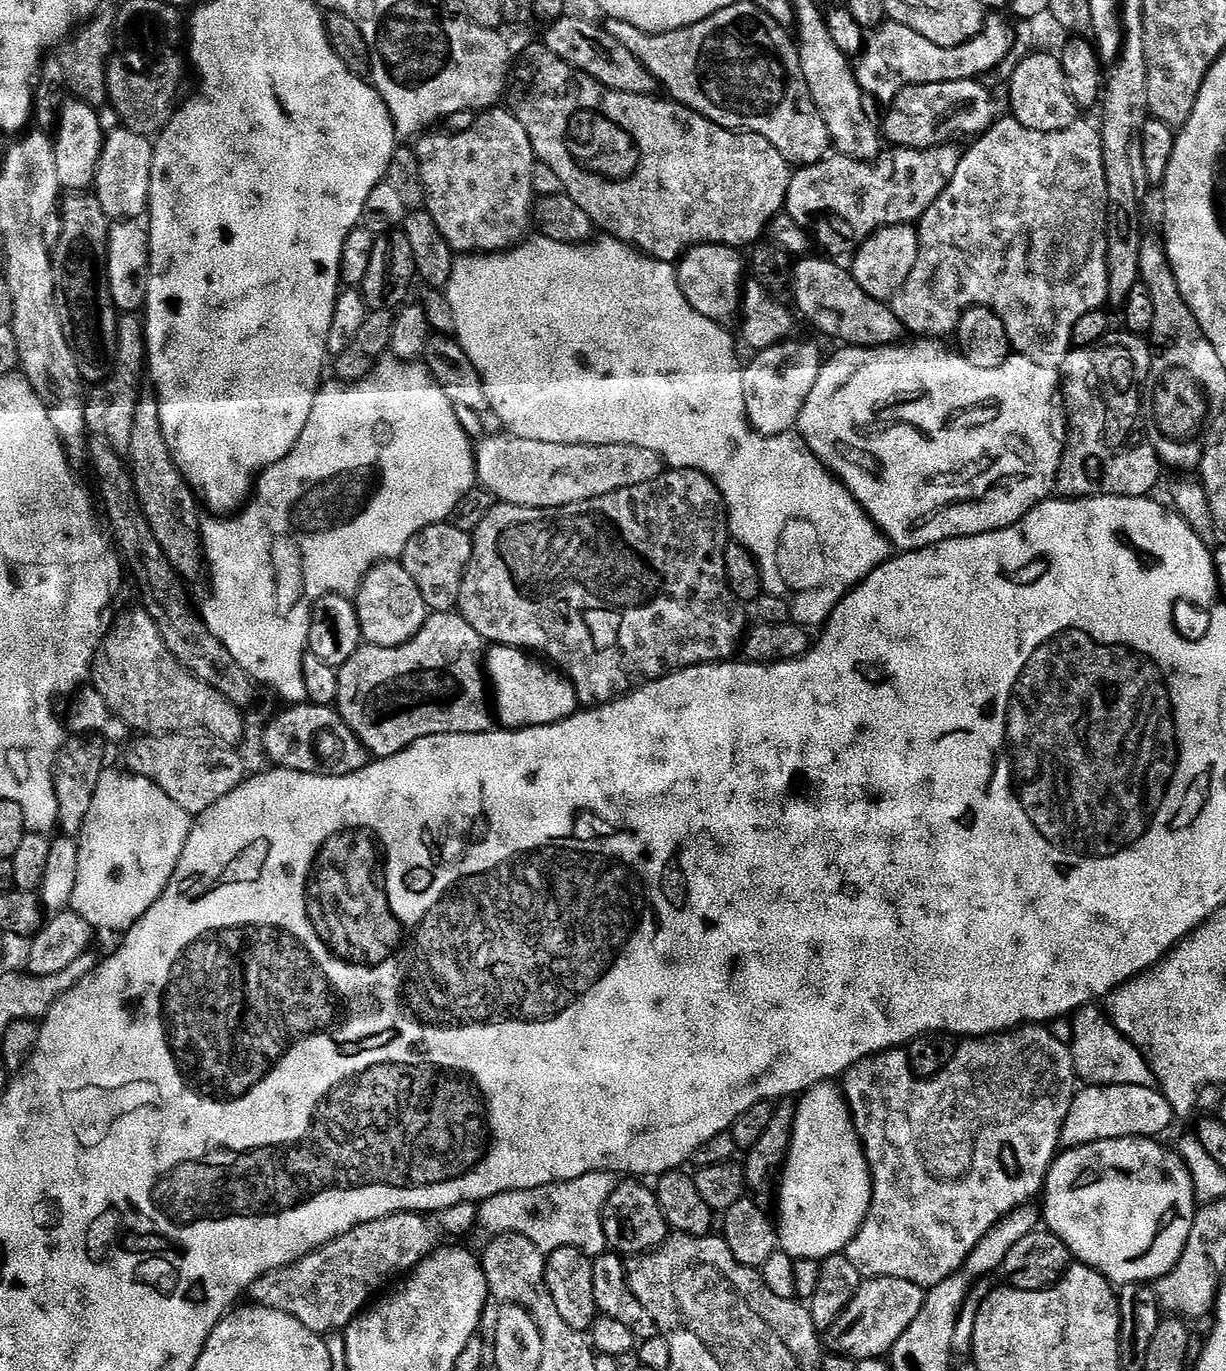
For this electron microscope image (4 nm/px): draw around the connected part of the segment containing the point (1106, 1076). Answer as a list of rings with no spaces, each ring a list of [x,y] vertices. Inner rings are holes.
[[[1100,1006],[1080,1008],[1071,1017],[1073,1038],[1072,1064],[1076,1068],[1077,1077],[1085,1085],[1109,1084],[1110,1086],[1146,1086],[1155,1085],[1156,1079],[1144,1056],[1121,1032],[1112,1025],[1107,1011]]]

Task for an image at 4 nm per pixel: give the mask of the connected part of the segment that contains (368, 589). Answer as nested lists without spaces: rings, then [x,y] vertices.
[[[385,562],[368,571],[354,597],[356,617],[365,645],[374,648],[398,648],[420,633],[430,610],[422,602],[417,588],[410,582],[399,562]]]

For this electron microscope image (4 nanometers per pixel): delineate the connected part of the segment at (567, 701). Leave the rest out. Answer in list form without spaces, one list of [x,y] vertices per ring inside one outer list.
[[[492,646],[487,649],[488,652],[488,676],[492,679],[492,688],[496,691],[496,710],[494,706],[494,716],[501,720],[508,728],[524,728],[523,730],[537,730],[544,729],[549,726],[557,725],[561,721],[567,720],[569,716],[577,715],[578,712],[578,701],[576,698],[576,688],[572,684],[572,681],[565,678],[559,671],[551,670],[552,672],[547,672],[542,665],[539,664],[541,661],[539,659],[533,658],[527,651],[521,650],[519,648],[505,648],[503,646]]]

